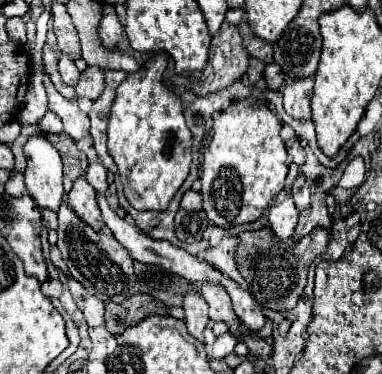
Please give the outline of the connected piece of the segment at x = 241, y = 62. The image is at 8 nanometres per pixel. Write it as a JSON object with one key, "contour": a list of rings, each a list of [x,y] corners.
{"contour":[[[223,23],[221,29],[211,39],[211,47],[219,49],[223,53],[225,63],[221,65],[219,71],[213,73],[213,81],[209,81],[207,85],[185,85],[187,89],[195,91],[197,95],[207,95],[207,93],[229,87],[233,81],[237,81],[247,71],[247,65],[249,65],[249,61],[247,61],[249,55],[241,45],[241,35],[235,25]]]}

